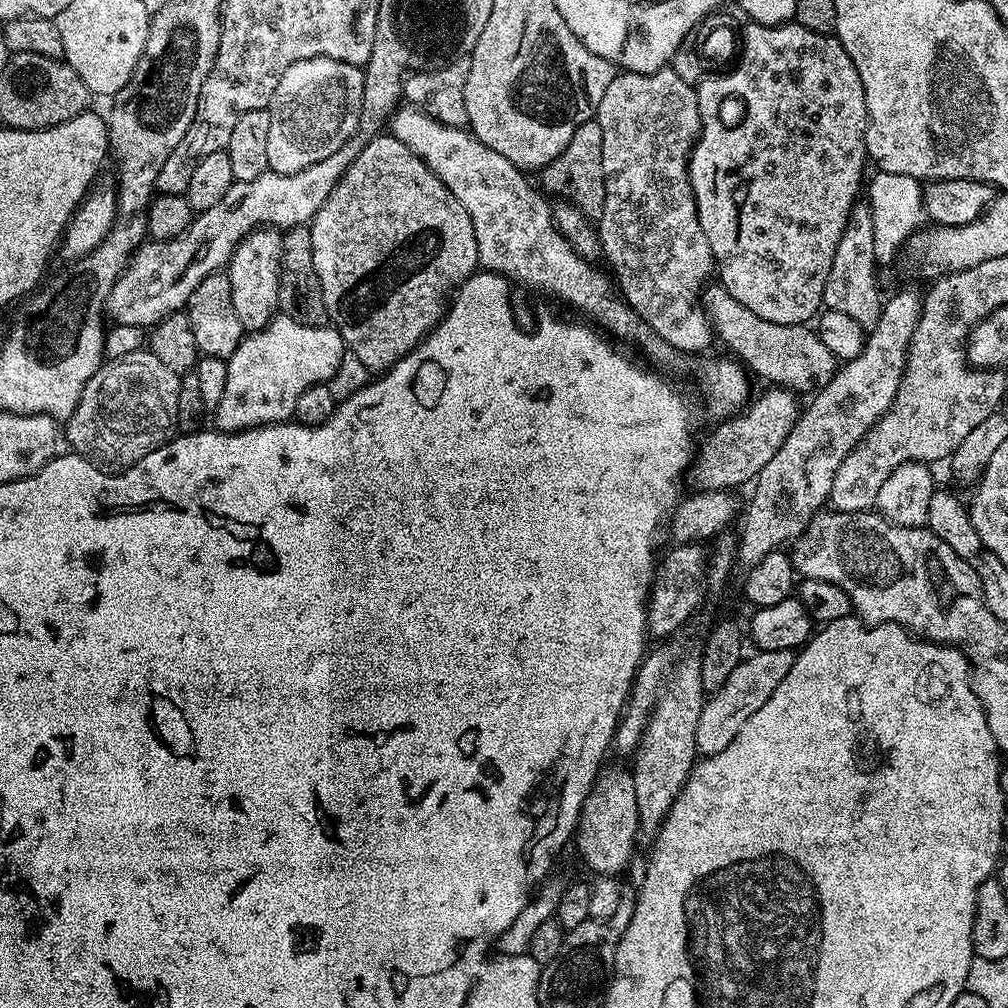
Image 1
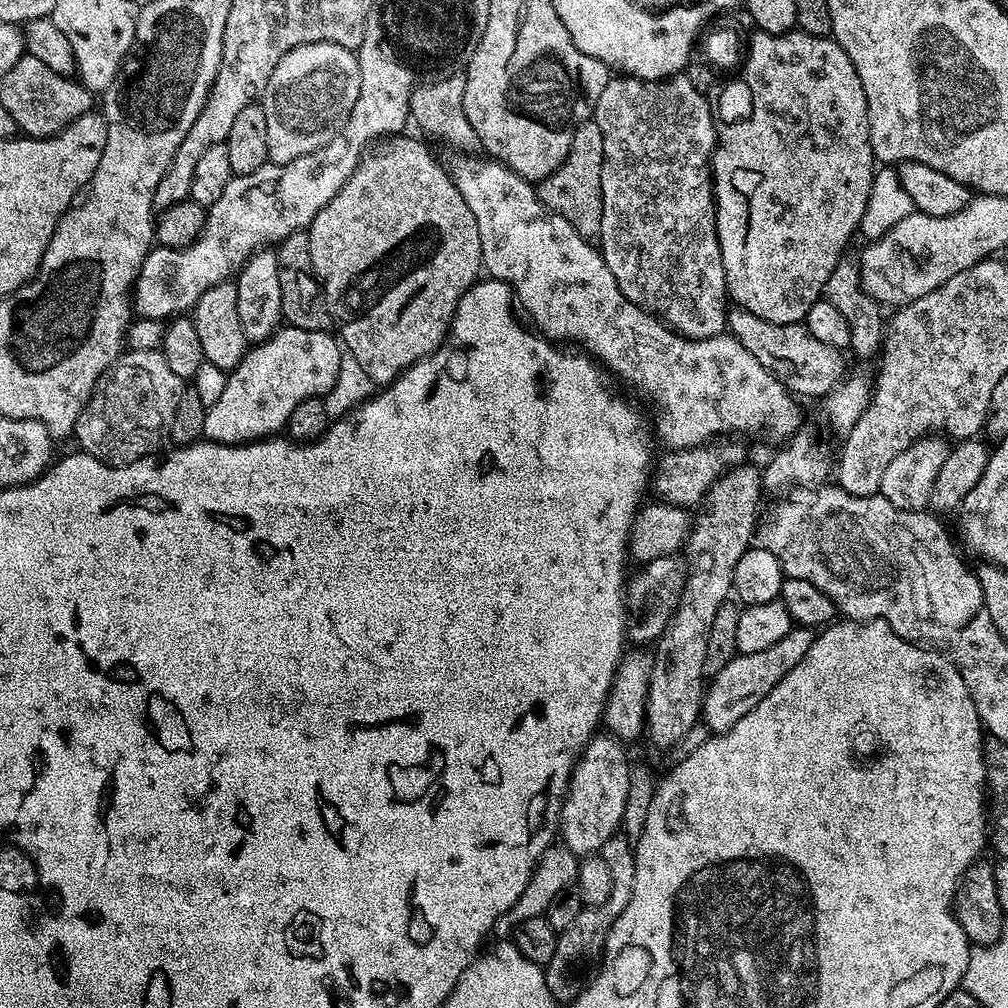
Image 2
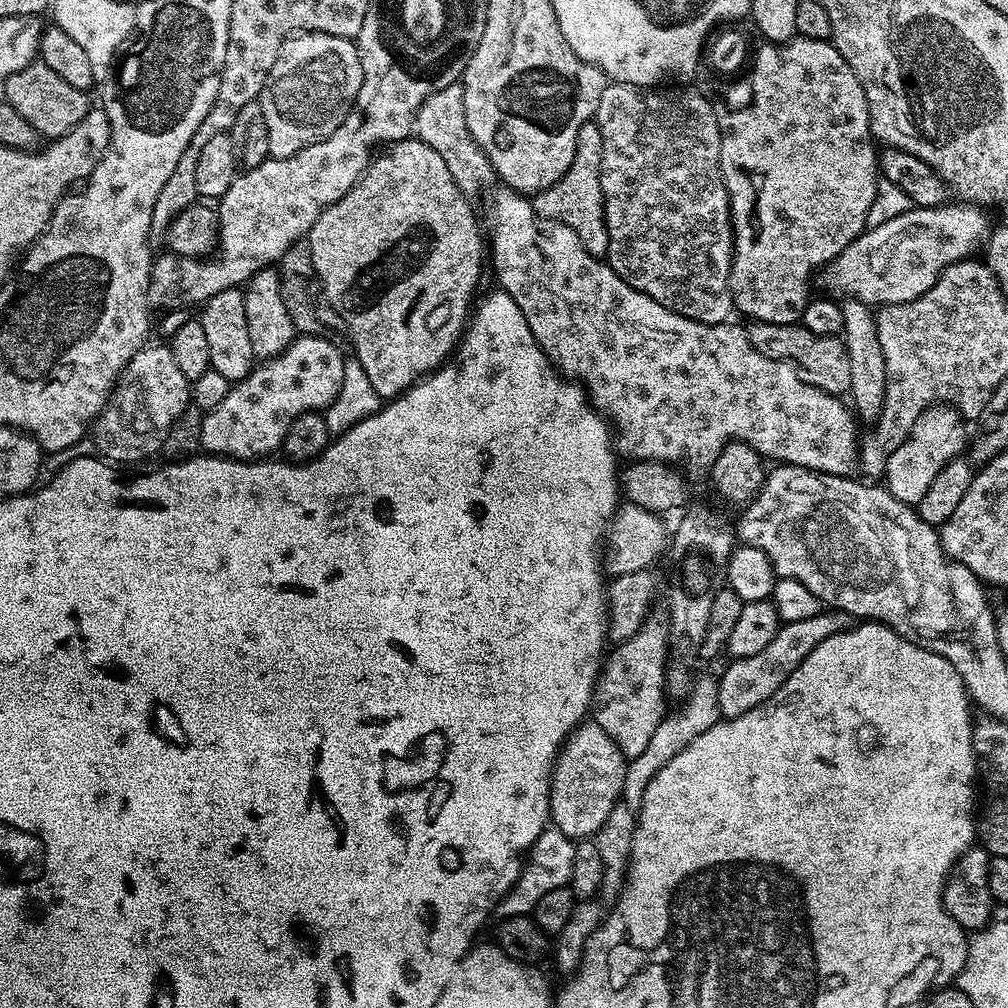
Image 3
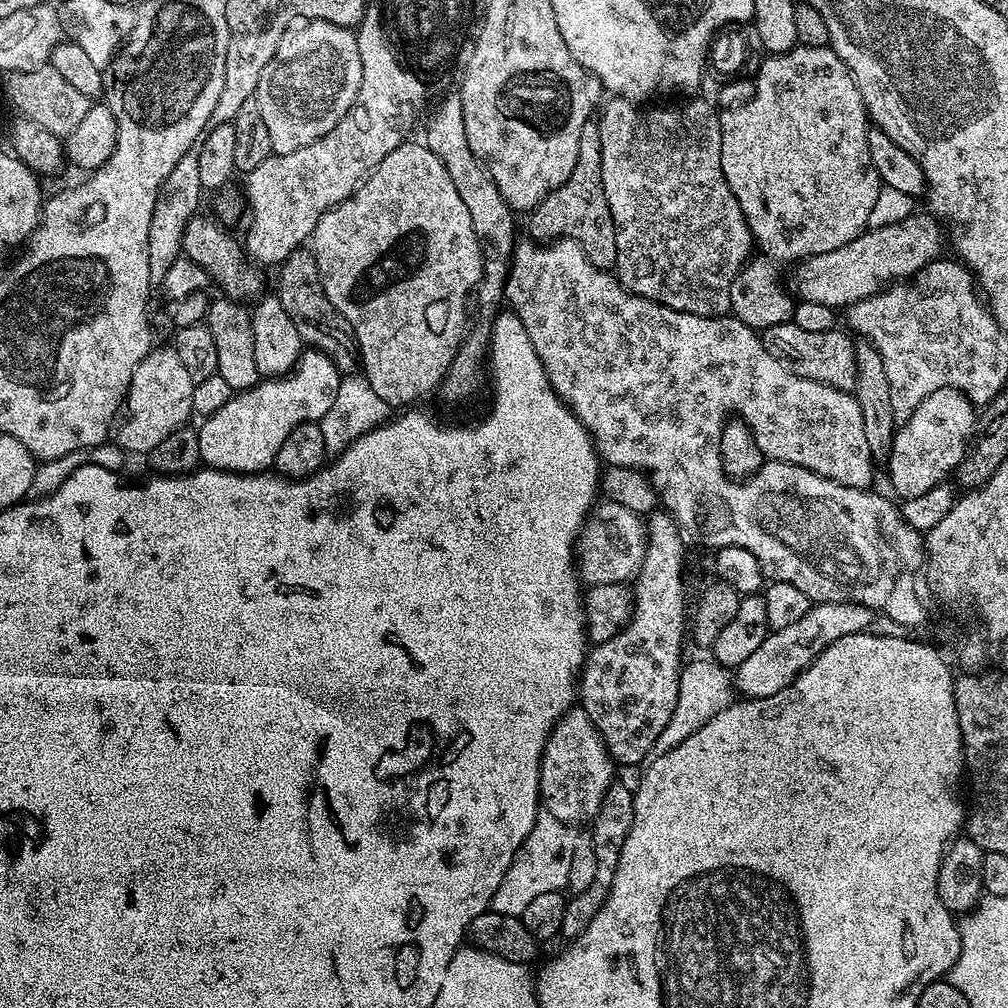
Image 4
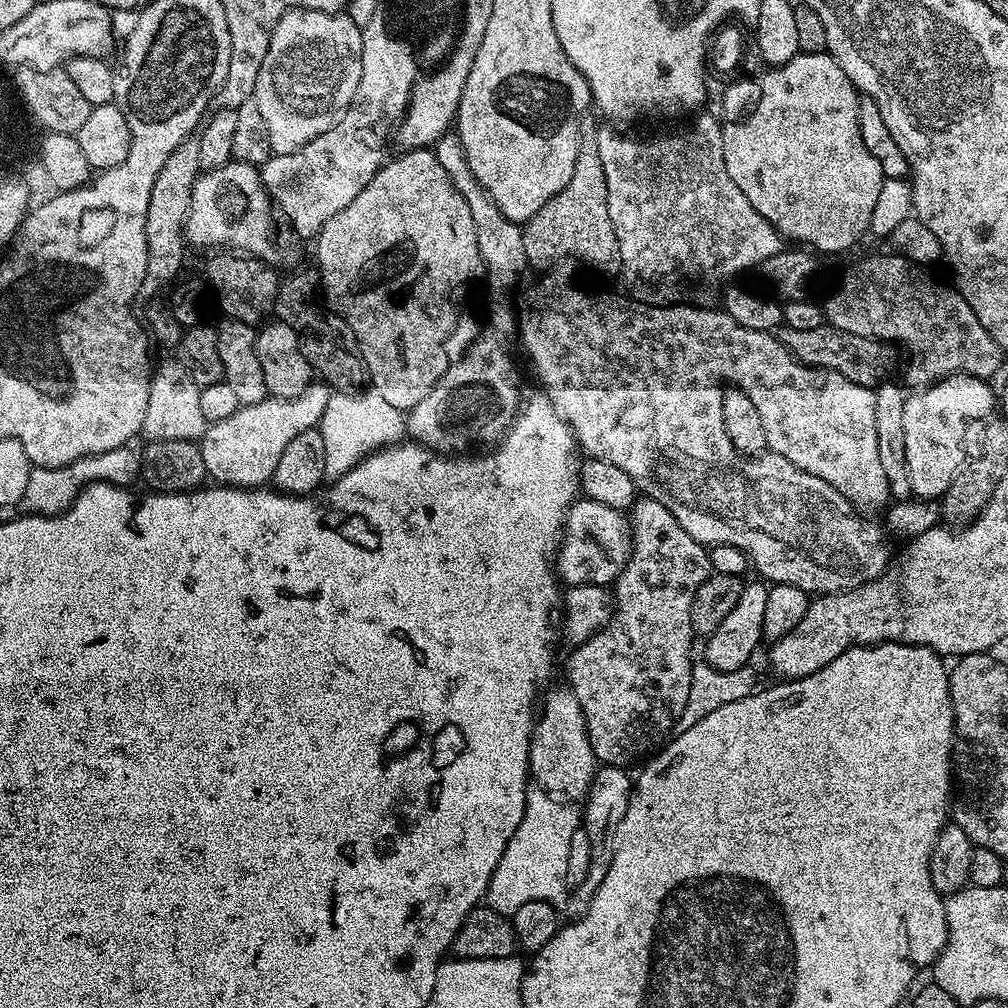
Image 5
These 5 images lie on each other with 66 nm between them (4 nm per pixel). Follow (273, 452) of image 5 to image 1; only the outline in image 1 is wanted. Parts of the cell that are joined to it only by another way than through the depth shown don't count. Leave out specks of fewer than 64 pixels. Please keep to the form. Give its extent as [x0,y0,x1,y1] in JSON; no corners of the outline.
[214,314,345,432]

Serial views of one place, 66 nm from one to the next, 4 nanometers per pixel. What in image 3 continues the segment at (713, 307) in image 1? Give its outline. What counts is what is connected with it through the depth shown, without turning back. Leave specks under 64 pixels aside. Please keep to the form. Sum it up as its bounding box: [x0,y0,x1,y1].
[747,323,850,397]

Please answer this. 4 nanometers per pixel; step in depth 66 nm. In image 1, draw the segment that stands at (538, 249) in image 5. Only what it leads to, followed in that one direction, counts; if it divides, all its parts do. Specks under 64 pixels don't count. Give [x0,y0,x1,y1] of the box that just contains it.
[539,118,606,221]

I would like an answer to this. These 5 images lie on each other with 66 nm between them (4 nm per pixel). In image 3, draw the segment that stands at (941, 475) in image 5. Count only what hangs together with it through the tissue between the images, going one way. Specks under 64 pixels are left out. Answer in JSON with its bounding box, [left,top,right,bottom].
[882,404,966,504]

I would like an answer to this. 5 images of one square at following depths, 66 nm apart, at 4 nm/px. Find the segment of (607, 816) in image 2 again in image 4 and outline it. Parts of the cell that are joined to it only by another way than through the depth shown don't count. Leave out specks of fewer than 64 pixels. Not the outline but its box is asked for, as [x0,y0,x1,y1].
[540,706,614,826]

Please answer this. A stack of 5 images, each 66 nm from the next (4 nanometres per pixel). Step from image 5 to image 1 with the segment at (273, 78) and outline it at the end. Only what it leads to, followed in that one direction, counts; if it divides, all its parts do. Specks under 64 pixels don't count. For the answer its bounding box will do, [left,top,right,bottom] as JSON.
[266,56,364,174]

